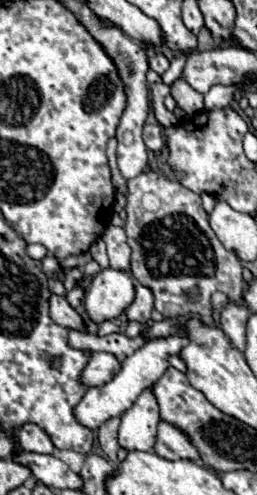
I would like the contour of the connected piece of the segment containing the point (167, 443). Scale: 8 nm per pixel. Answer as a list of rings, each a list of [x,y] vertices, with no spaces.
[[[166,421],[158,423],[154,453],[164,459],[170,459],[170,461],[176,461],[176,459],[198,461],[200,459],[200,453],[194,447],[194,443],[188,439],[188,435],[182,429],[178,429],[176,425],[170,425]]]

